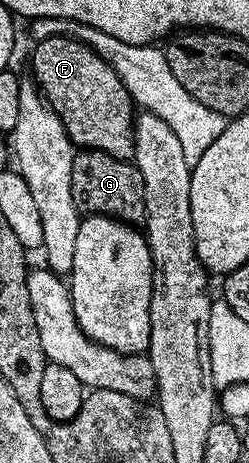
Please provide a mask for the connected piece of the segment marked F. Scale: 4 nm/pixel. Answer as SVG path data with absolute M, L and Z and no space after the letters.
M50 36L38 41L31 52L31 72L44 100L59 115L65 126L67 136L76 149L92 148L109 154L118 160L131 160L135 154L135 117L136 109L130 93L117 73L104 62L89 45L74 40L72 36Z

